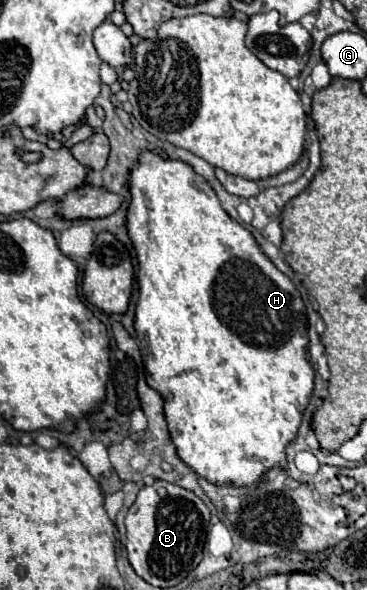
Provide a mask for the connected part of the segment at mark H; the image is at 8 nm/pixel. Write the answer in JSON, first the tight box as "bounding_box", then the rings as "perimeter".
{"bounding_box":[128,151,314,487],"perimeter":[[[150,151],[142,153],[138,167],[130,171],[130,193],[132,203],[128,209],[128,235],[134,243],[138,255],[138,305],[136,305],[136,335],[140,339],[140,351],[146,365],[148,385],[154,387],[164,397],[164,413],[168,421],[170,437],[176,445],[178,457],[198,475],[206,477],[214,485],[236,485],[248,487],[256,483],[270,469],[286,467],[286,445],[296,439],[302,415],[314,391],[314,367],[308,353],[308,323],[306,305],[294,283],[276,269],[270,257],[258,247],[250,231],[246,231],[238,221],[230,219],[220,207],[220,201],[208,181],[192,171],[184,161],[162,159]]]}

